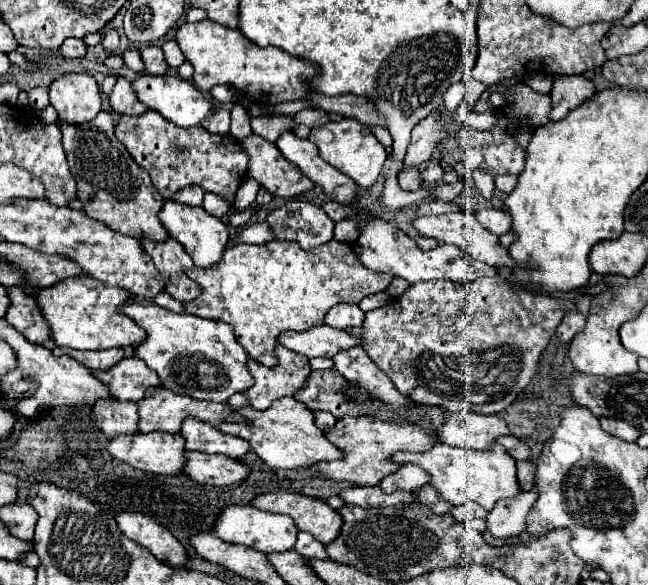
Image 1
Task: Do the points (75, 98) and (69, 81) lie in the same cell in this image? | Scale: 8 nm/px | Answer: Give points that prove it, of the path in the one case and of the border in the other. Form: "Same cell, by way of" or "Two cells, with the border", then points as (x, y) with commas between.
Same cell, by way of (68, 90)

